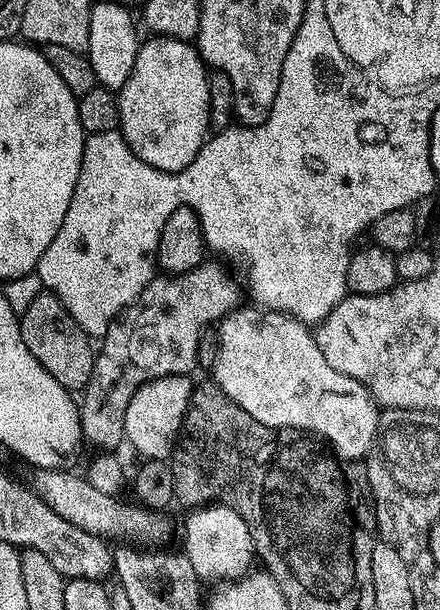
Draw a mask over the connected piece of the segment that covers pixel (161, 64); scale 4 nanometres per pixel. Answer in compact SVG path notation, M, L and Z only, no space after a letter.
M149 36L140 43L130 76L116 95L119 129L139 160L165 174L178 174L195 160L210 129L209 75L196 45L186 39Z

